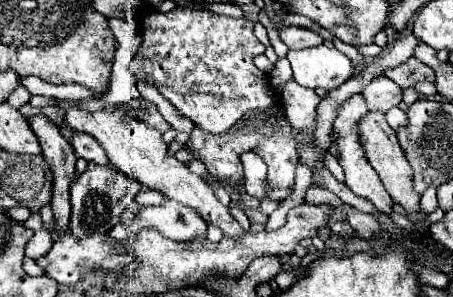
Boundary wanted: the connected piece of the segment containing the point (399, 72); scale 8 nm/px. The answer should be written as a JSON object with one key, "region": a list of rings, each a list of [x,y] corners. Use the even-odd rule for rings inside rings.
{"region":[[[409,58],[405,64],[401,64],[401,66],[393,68],[393,70],[387,70],[387,78],[391,78],[401,88],[409,88],[417,80],[433,82],[435,80],[435,72],[429,66],[425,66],[423,62],[419,62],[415,58]]]}

